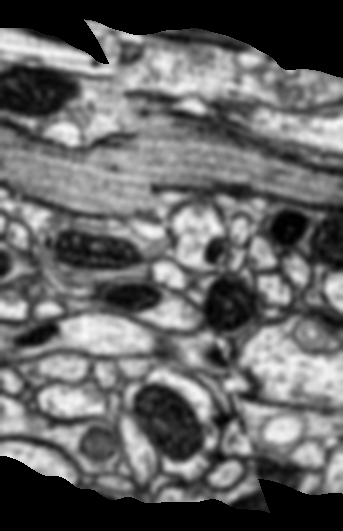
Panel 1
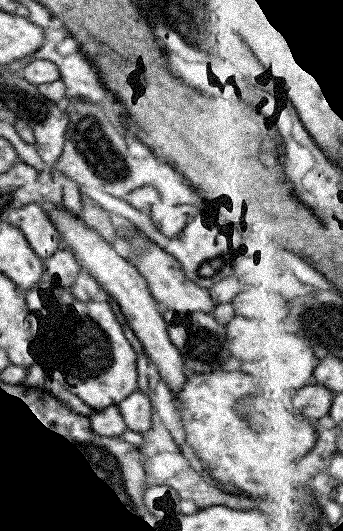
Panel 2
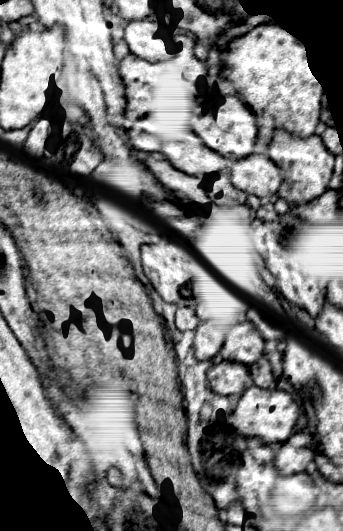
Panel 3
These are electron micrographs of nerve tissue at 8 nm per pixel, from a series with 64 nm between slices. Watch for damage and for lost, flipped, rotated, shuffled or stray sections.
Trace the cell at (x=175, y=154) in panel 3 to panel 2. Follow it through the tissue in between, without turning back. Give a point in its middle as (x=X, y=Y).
(x=31, y=220)

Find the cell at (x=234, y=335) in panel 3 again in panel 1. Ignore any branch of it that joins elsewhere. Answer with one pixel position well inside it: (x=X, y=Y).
(x=273, y=288)

